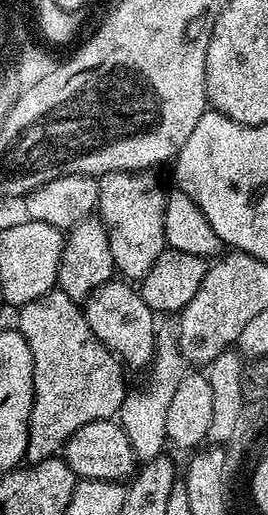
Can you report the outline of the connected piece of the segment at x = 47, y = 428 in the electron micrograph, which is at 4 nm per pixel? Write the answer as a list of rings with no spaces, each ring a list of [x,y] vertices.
[[[60,289],[49,291],[43,297],[31,301],[27,306],[20,308],[18,315],[21,316],[18,317],[16,326],[19,328],[21,336],[27,341],[27,345],[31,345],[31,357],[33,358],[33,408],[29,418],[29,440],[27,441],[24,457],[24,462],[32,465],[42,463],[44,459],[54,458],[64,448],[67,440],[75,433],[75,429],[83,429],[83,425],[87,425],[91,421],[113,419],[120,412],[127,394],[127,386],[125,387],[125,374],[127,374],[127,371],[121,360],[101,342],[99,337],[95,337],[95,333],[91,333],[91,325],[87,325],[84,310],[79,306],[78,300],[67,297]]]

